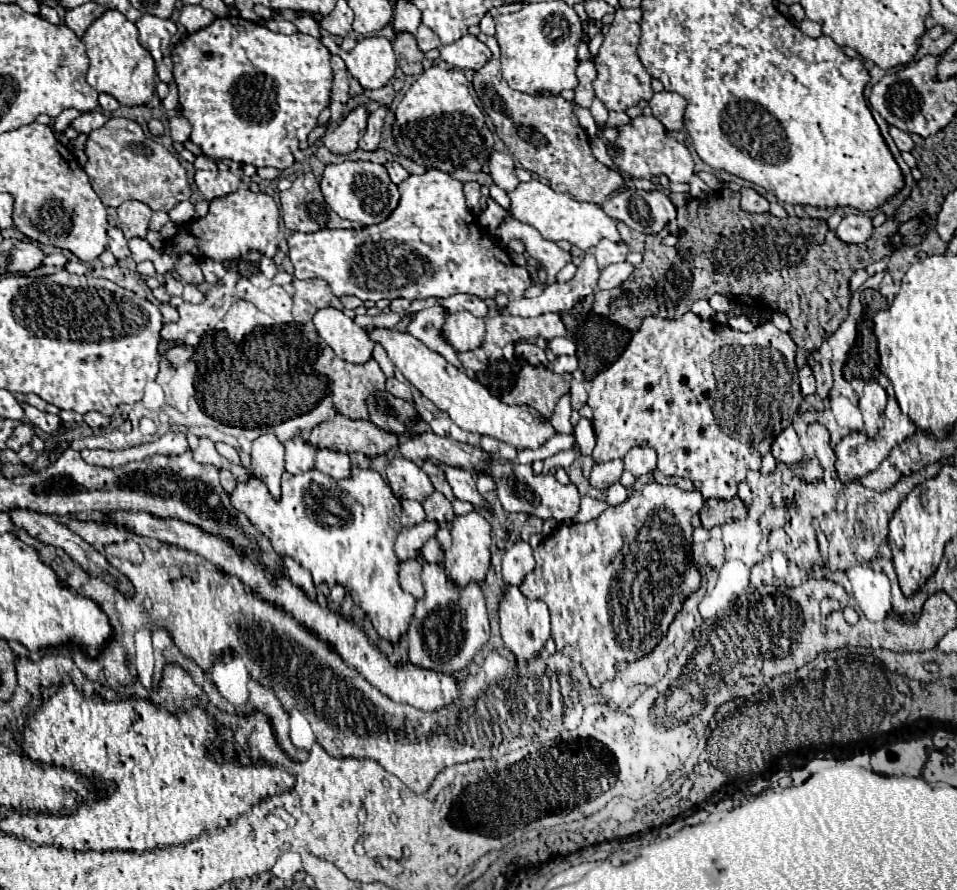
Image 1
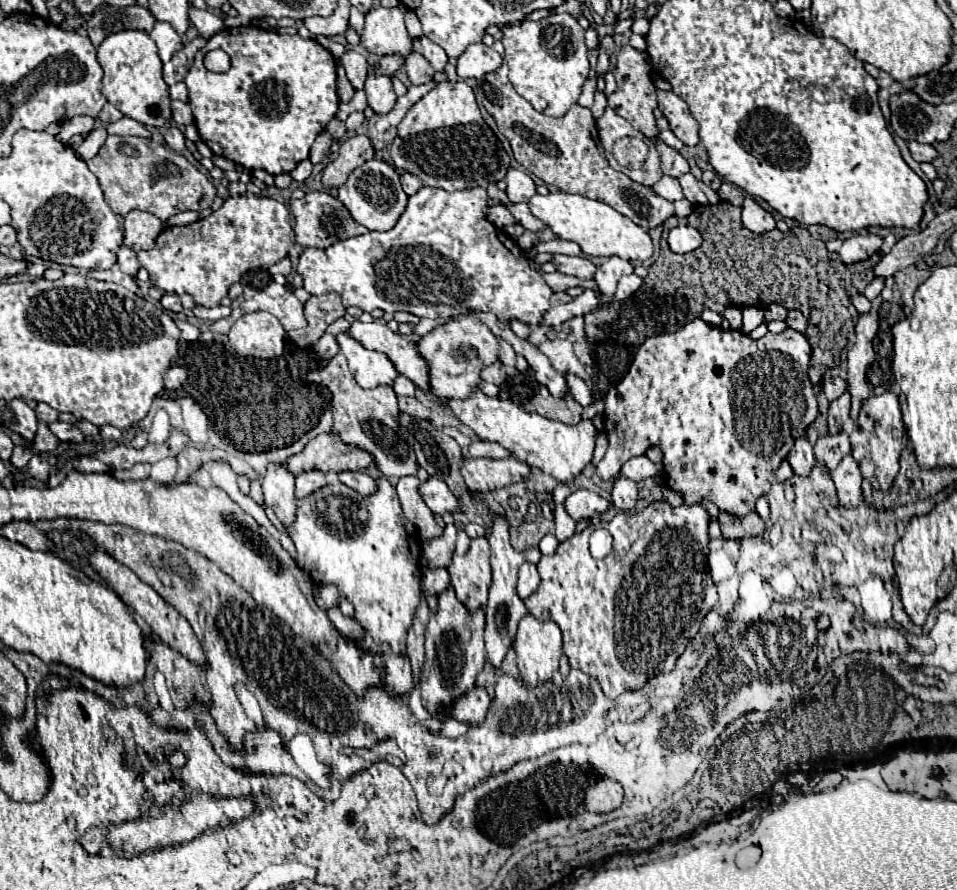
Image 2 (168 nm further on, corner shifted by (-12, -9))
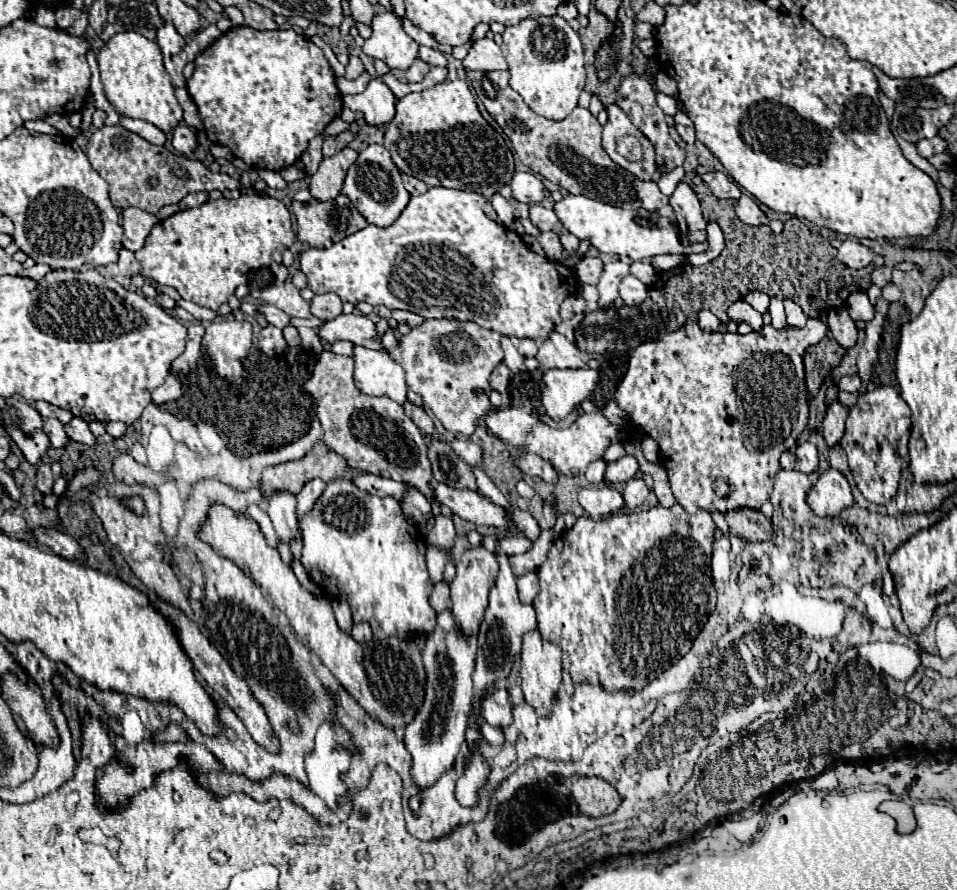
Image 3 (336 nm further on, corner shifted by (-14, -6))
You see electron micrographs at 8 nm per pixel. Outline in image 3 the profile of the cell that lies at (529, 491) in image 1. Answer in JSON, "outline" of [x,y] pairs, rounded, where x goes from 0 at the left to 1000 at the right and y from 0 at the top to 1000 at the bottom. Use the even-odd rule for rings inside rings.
{"outline":[[[621,546],[608,548],[604,553],[604,564],[619,582],[639,578],[652,569],[650,555],[635,548],[635,546],[631,546],[631,548],[621,548]]]}

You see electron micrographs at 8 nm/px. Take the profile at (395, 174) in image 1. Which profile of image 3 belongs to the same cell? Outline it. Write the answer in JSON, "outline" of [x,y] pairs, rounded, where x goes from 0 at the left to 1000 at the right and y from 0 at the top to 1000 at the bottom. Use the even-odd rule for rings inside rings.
{"outline":[[[420,196],[420,202],[422,202],[422,211],[431,218],[431,220],[437,220],[437,218],[443,218],[445,213],[447,213],[447,209],[441,204],[441,202],[437,202],[437,200],[433,200],[433,198],[426,198],[426,196]]]}

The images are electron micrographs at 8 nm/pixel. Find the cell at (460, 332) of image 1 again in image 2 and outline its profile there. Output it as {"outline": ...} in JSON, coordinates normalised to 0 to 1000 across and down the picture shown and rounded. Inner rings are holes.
{"outline":[[[483,354],[458,365],[447,376],[439,379],[435,392],[447,408],[447,439],[460,451],[468,451],[489,448],[493,439],[502,437],[502,417],[520,406],[522,388],[514,372],[499,356]]]}

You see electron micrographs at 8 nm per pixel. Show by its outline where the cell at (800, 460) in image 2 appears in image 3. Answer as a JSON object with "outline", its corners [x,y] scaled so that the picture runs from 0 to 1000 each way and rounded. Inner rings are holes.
{"outline":[[[846,497],[834,499],[832,503],[832,526],[836,530],[853,530],[855,528],[855,508]]]}

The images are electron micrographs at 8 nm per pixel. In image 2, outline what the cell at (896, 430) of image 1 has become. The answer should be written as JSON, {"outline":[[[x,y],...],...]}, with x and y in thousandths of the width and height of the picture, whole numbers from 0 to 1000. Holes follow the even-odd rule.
{"outline":[[[890,511],[882,513],[878,522],[869,529],[869,540],[876,554],[876,565],[880,570],[897,570],[901,565],[901,534],[897,529],[897,520],[892,520]]]}

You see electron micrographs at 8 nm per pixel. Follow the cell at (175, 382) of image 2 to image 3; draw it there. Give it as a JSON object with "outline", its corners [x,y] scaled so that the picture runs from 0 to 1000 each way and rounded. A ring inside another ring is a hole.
{"outline":[[[178,418],[178,420],[173,422],[173,429],[159,440],[159,452],[161,452],[161,454],[173,454],[173,452],[186,449],[188,445],[190,445],[188,425],[186,425],[182,418]]]}

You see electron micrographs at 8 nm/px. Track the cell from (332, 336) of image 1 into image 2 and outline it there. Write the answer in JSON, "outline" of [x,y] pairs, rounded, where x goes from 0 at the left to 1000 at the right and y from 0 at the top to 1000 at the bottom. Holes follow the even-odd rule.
{"outline":[[[355,374],[351,381],[355,388],[355,394],[364,403],[364,410],[372,430],[378,437],[412,433],[418,419],[401,397],[380,392],[372,381],[366,381],[366,376],[362,374]]]}

